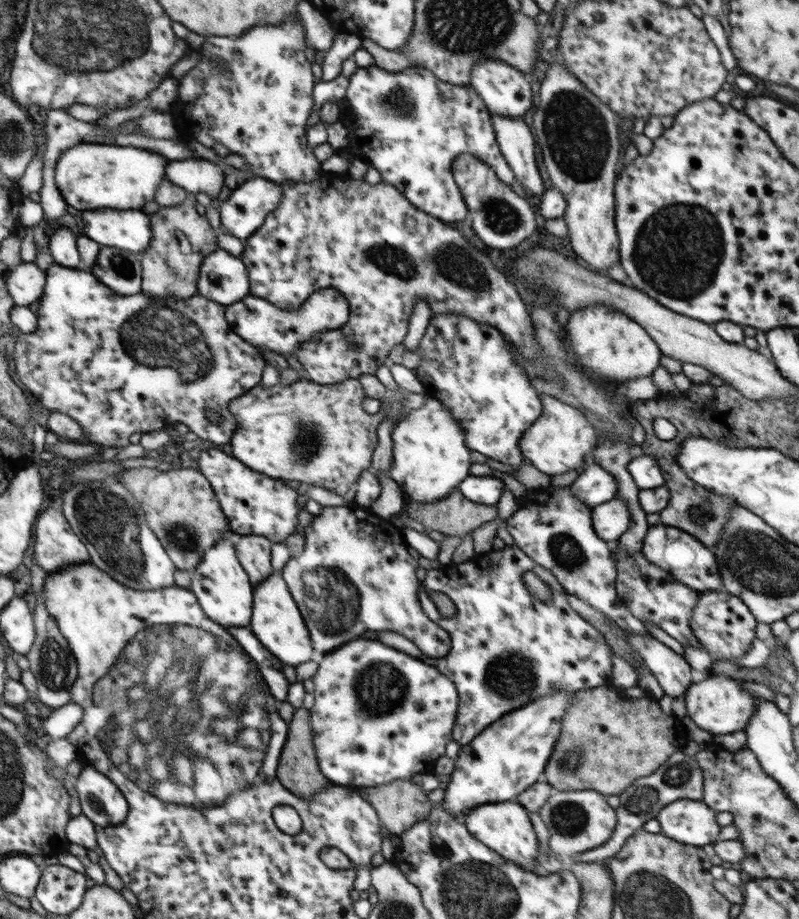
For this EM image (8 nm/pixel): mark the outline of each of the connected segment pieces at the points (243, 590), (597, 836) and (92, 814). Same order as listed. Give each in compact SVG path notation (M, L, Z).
M229 529L212 548L205 550L200 564L190 572L191 585L188 589L196 595L206 616L223 627L248 627L253 614L254 586L236 556L235 540L237 538L238 536Z
M555 790L539 810L542 821L548 828L550 849L567 861L576 854L587 853L604 846L618 824L616 811L606 803L607 796L595 790Z
M84 763L73 785L78 792L82 815L90 819L99 830L124 822L129 804L116 783L107 776Z

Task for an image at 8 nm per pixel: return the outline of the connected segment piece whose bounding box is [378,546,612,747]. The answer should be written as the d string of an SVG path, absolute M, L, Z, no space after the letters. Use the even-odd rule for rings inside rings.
M506 546L498 551L475 553L468 563L442 563L441 568L430 569L423 585L421 582L419 601L428 618L449 634L451 647L445 657L429 657L411 640L394 631L382 631L378 634L378 638L386 646L437 668L456 685L459 703L453 740L461 747L476 738L477 734L495 720L546 694L561 690L575 693L578 690L593 689L611 682L612 650L605 640L605 635L586 622L586 619L575 614L575 610L567 601L566 590L556 577L546 568L536 564L521 548ZM527 570L537 574L549 586L551 597L547 601L540 600L528 590L523 579L523 574ZM427 590L443 592L453 600L457 611L451 618L444 616L445 614L426 593Z

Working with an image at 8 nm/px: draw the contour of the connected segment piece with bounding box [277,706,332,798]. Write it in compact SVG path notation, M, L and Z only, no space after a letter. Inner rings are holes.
M303 706L295 709L292 721L290 722L287 739L279 758L277 778L288 790L292 791L292 794L300 798L311 798L332 783L319 769L318 761L315 757L311 713L310 710L305 709Z

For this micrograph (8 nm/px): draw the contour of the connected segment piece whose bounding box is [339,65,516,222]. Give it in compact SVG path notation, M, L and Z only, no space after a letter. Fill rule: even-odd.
M374 65L358 67L351 75L345 91L348 106L340 110L339 120L348 130L348 151L354 157L367 158L370 166L380 172L381 180L395 186L418 210L444 222L466 218L469 208L459 186L451 177L453 160L464 152L474 154L482 162L488 163L504 184L511 185L516 181L515 174L501 153L491 114L474 89L441 81L427 68L410 66L402 72L393 73Z

